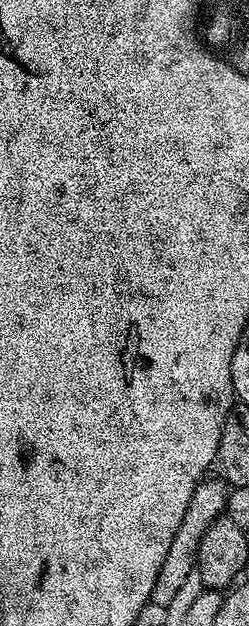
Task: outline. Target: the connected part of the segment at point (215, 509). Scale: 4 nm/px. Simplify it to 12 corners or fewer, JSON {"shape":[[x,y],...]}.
{"shape":[[228,480],[196,484],[150,600],[168,608],[194,575],[198,546],[224,515]]}

